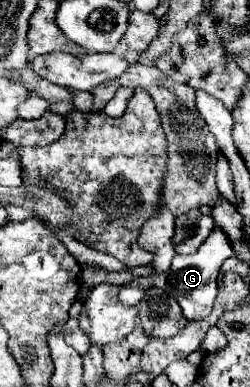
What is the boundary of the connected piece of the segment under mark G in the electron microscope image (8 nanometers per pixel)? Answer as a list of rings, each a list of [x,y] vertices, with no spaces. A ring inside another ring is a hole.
[[[214,228],[210,232],[210,236],[204,240],[204,244],[198,248],[196,254],[192,256],[174,256],[172,266],[166,274],[154,274],[154,284],[158,288],[172,288],[174,290],[174,298],[176,302],[182,306],[184,314],[188,320],[200,320],[204,316],[208,316],[212,312],[212,304],[216,298],[216,282],[218,282],[218,274],[220,274],[220,266],[226,258],[234,256],[232,244],[228,234],[222,228]]]

